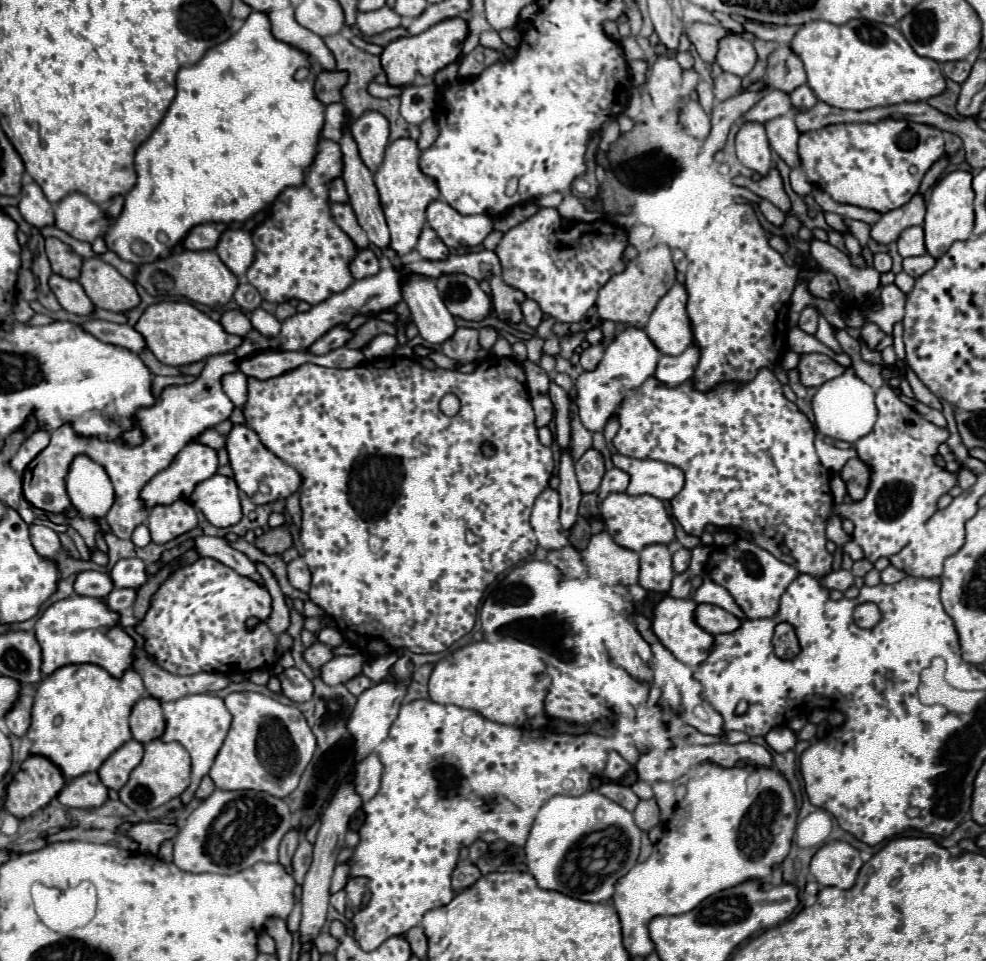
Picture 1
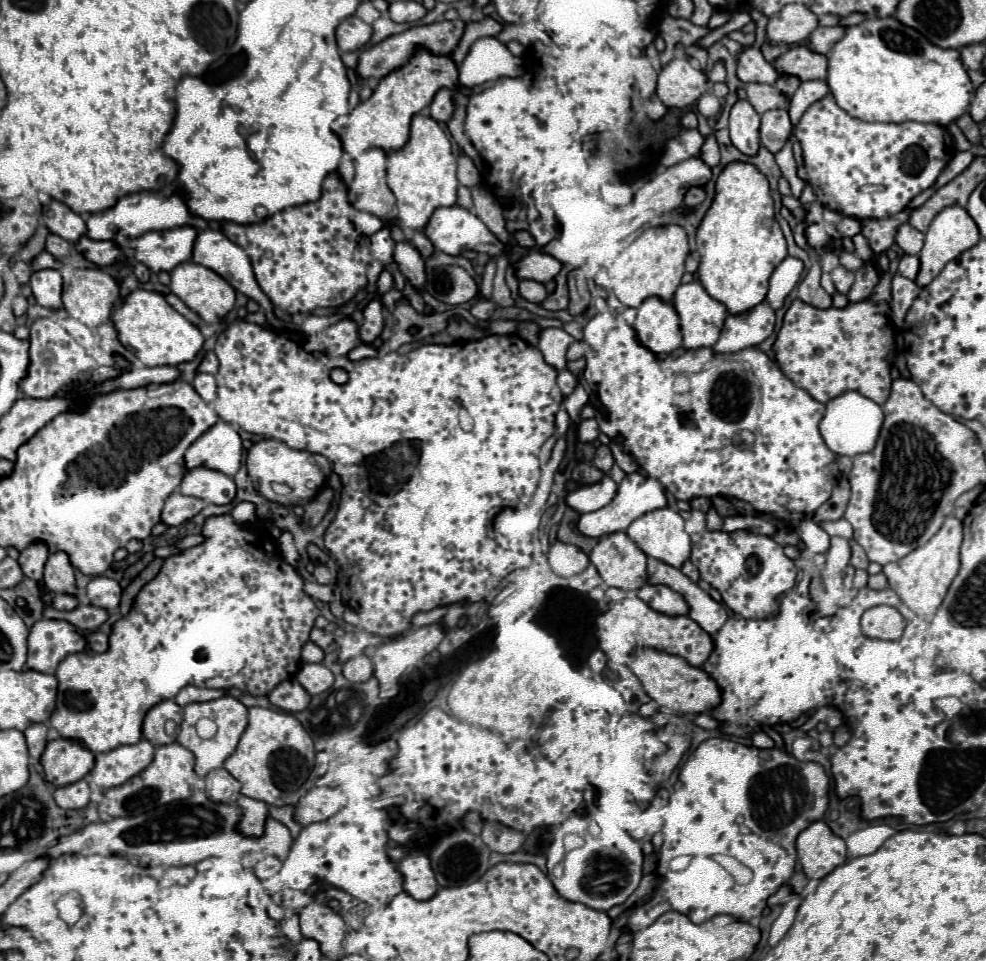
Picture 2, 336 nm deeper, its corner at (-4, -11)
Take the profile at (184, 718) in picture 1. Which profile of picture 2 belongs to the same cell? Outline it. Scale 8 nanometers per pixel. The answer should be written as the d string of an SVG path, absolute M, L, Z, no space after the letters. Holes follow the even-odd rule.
M221 697L221 699L215 699L215 701L207 701L207 703L189 703L183 709L183 723L179 725L177 741L195 755L195 773L199 777L205 777L209 771L219 769L223 765L223 761L235 751L235 747L239 743L239 737L243 735L245 729L247 729L247 707L243 703L239 703L235 697ZM201 717L213 719L219 727L217 735L209 741L199 739L197 733L195 733L195 723Z

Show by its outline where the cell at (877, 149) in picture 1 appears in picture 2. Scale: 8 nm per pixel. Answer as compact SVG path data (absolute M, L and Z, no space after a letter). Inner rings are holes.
M833 95L815 101L795 127L795 139L803 147L807 181L813 187L817 201L833 211L853 219L885 219L907 207L921 191L935 185L943 167L955 155L953 137L945 127L933 123L867 123L851 117L837 107Z

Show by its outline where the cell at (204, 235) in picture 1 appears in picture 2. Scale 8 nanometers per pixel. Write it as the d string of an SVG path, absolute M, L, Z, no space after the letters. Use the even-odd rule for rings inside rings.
M183 225L167 231L149 231L135 241L127 241L123 235L117 235L117 243L137 261L159 273L171 271L179 263L189 261L195 237L197 229L191 225Z

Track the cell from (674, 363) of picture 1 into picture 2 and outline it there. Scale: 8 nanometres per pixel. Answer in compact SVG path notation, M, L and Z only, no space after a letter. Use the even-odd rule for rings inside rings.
M767 301L745 315L729 315L719 341L711 347L715 353L737 353L763 343L775 329L775 311Z

